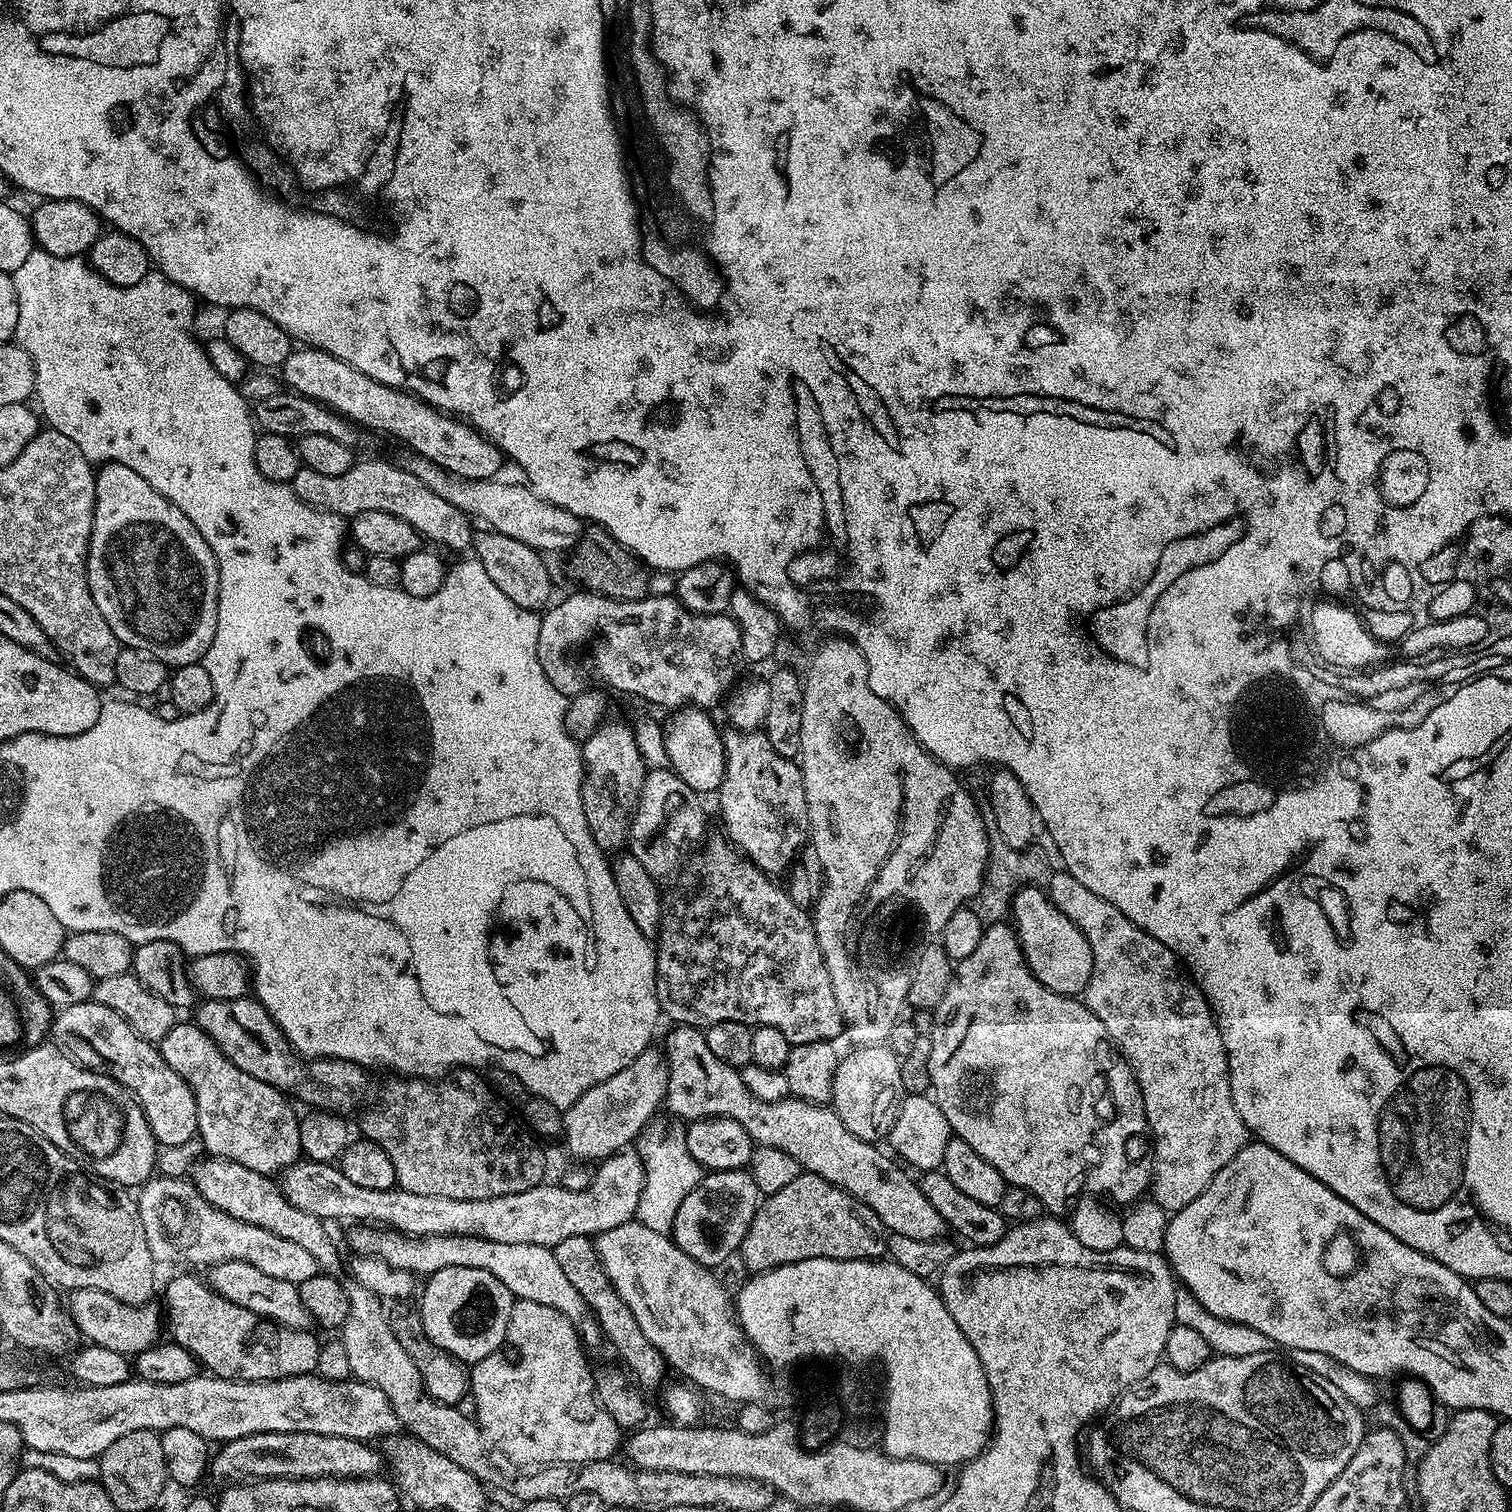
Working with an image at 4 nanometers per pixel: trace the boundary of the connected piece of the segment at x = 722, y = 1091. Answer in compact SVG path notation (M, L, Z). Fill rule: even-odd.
M672 1026L662 1051L668 1062L668 1092L664 1104L684 1122L711 1116L734 1118L756 1144L786 1150L803 1171L818 1174L826 1178L826 1182L866 1202L866 1206L882 1218L891 1235L905 1236L914 1242L938 1240L945 1235L942 1214L938 1214L926 1194L922 1194L919 1183L911 1180L909 1173L887 1151L879 1152L875 1143L850 1134L831 1107L795 1098L778 1102L754 1098L754 1094L746 1090L739 1071L713 1054L710 1046L706 1046L704 1032L698 1028Z

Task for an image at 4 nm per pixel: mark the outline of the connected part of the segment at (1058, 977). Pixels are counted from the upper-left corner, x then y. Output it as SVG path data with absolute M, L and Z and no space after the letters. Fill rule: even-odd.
M1040 886L1020 888L1010 900L1012 916L1016 919L1014 931L1020 942L1020 949L1028 969L1050 990L1063 996L1079 997L1090 982L1090 974L1094 970L1092 947L1085 938L1084 932L1054 902L1048 899L1047 891Z

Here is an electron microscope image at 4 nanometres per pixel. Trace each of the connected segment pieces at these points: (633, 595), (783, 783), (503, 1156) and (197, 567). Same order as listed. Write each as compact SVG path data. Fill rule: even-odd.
M589 523L570 549L568 568L579 587L611 600L642 600L648 595L649 569L643 560L621 546L605 528Z
M728 726L722 732L724 738L724 757L726 758L726 766L724 767L724 781L720 783L718 789L718 797L720 796L720 820L724 823L724 832L729 836L731 847L739 850L747 859L751 860L757 868L768 874L772 878L778 877L779 872L784 872L796 860L799 854L810 840L810 829L808 827L808 803L806 802L806 786L802 778L802 770L796 760L787 760L782 758L782 754L778 754L778 750L774 750L774 746L770 746L770 742L765 738L763 731L741 731L733 726Z
M460 1070L455 1076L456 1080L444 1078L439 1082L428 1078L405 1079L381 1116L368 1116L361 1122L363 1139L382 1146L386 1158L394 1162L397 1185L410 1190L410 1194L430 1194L433 1198L485 1200L506 1194L522 1194L522 1190L545 1183L544 1152L536 1145L537 1137L522 1126L519 1119L508 1117L509 1109L479 1071Z
M101 464L104 465L96 472L96 501L87 559L88 585L94 606L102 610L102 618L106 618L123 647L150 650L154 658L173 669L199 664L206 650L210 650L218 626L220 575L216 555L194 522L190 522L172 500L158 494L142 474L130 470L125 464Z

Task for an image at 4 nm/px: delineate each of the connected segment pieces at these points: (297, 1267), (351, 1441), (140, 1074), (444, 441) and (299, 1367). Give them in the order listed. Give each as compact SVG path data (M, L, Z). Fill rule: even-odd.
M159 1174L139 1185L140 1196L135 1197L136 1205L142 1218L142 1230L146 1230L146 1246L150 1246L150 1254L161 1265L164 1264L209 1264L215 1266L222 1262L237 1260L250 1262L250 1266L258 1266L262 1274L270 1274L270 1278L282 1278L282 1282L300 1285L308 1278L314 1278L318 1273L318 1262L310 1250L298 1246L298 1242L290 1242L290 1238L282 1238L270 1230L262 1230L253 1224L242 1222L222 1210L218 1210L188 1178L170 1178Z
M263 1432L253 1436L243 1436L237 1440L221 1443L210 1460L210 1476L226 1482L255 1482L258 1480L320 1480L330 1476L338 1480L358 1480L372 1478L380 1468L380 1456L371 1443L354 1438L338 1438L330 1434L310 1434L309 1432Z
M90 999L59 1009L54 1016L54 1028L57 1033L60 1031L68 1036L77 1036L108 1063L107 1071L112 1079L128 1089L144 1111L157 1145L178 1146L182 1142L190 1142L197 1135L198 1106L190 1086L177 1072L170 1070L159 1047L143 1040L126 1022L126 1018L122 1018L122 1014L114 1014L110 1006L102 1006Z
M297 347L282 366L282 380L299 396L325 404L361 429L385 432L409 444L419 459L429 460L462 479L491 480L501 475L500 467L506 464L500 448L491 444L471 424L430 407L410 392L391 388L362 374L362 370L354 370L354 366L342 362L342 358L334 358L334 354L326 354L321 348Z
M176 1276L168 1285L163 1285L163 1311L166 1313L166 1328L172 1331L171 1339L182 1346L195 1358L197 1365L205 1373L218 1376L221 1380L282 1380L291 1376L307 1376L316 1372L321 1341L315 1340L308 1330L288 1328L277 1324L265 1316L254 1314L226 1297L220 1295L215 1287L203 1284L196 1276Z

